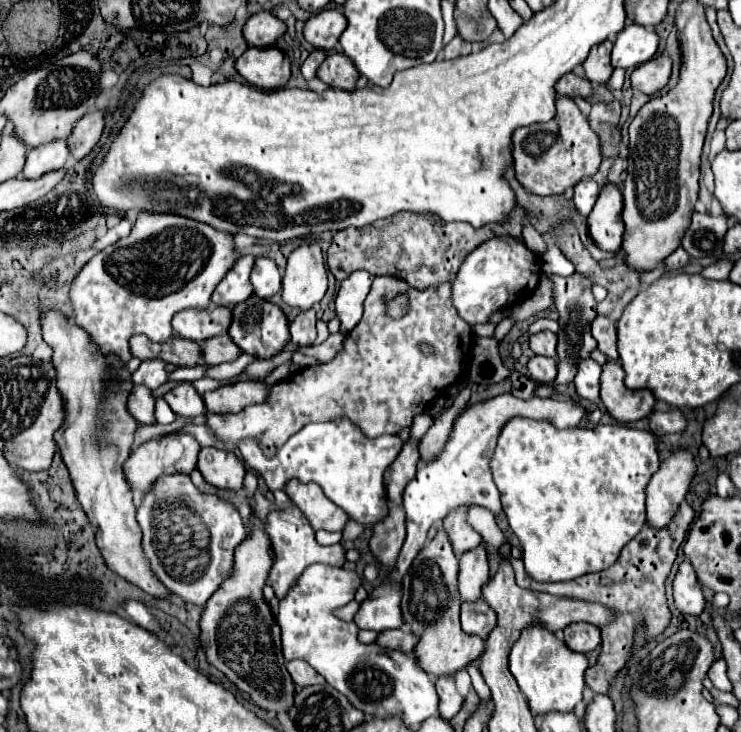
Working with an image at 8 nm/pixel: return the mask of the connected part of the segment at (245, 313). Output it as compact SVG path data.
M251 296L249 300L233 306L233 322L229 328L229 336L245 354L251 354L255 358L273 358L289 342L289 322L279 306Z

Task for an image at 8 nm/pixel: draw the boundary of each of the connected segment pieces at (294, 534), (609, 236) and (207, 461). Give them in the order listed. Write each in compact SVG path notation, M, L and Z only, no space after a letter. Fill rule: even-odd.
M293 504L287 506L287 508L283 508L283 510L269 512L267 522L265 522L265 534L269 536L271 548L273 548L273 554L275 554L275 560L273 560L267 584L275 590L277 598L283 598L287 594L287 590L291 588L291 584L299 578L299 574L309 564L315 564L315 562L323 562L323 564L329 564L329 566L343 566L345 564L345 550L343 550L343 546L341 544L321 546L315 540L315 532L309 526L307 518Z
M615 184L603 186L597 204L587 216L589 234L595 244L605 252L617 252L623 240L623 196Z
M213 446L201 448L197 470L205 478L205 482L215 488L241 490L243 486L245 468L243 462L233 452L217 450Z

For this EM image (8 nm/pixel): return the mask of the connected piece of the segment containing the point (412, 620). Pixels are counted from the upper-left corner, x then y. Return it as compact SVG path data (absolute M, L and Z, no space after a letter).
M443 528L437 536L425 544L425 548L413 560L409 572L403 576L403 598L401 612L409 630L417 634L417 664L431 676L455 676L459 670L467 668L473 662L479 662L485 652L485 642L477 636L463 634L459 626L459 590L457 590L457 572L459 562L453 554L451 542Z

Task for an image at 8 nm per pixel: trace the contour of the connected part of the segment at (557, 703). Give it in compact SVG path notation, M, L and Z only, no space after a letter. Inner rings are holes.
M539 624L529 626L521 632L521 638L513 646L509 658L511 674L515 676L535 716L543 716L547 712L573 712L575 706L583 700L587 666L589 664L585 654L569 650L565 642L555 638L553 632Z

